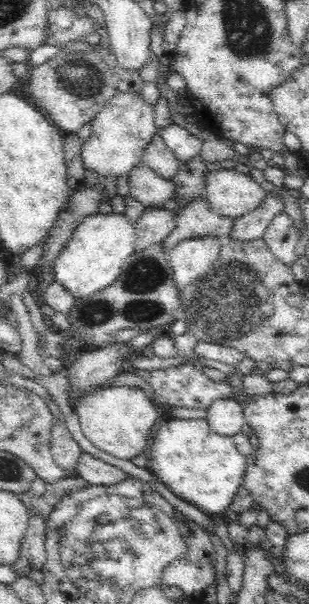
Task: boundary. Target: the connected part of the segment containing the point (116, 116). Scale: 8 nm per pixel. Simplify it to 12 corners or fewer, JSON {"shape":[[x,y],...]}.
{"shape":[[140,94],[95,114],[83,172],[128,177],[155,134]]}

